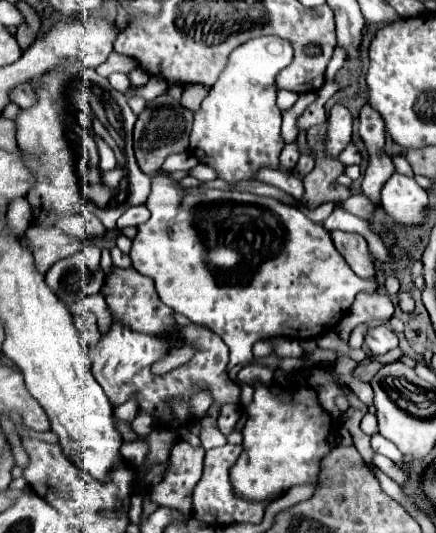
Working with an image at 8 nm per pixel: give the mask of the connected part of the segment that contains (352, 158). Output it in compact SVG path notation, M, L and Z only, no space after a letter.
M348 144L342 154L338 156L338 160L344 164L344 166L350 166L350 164L360 164L362 162L362 154L358 152L358 148L354 144Z

